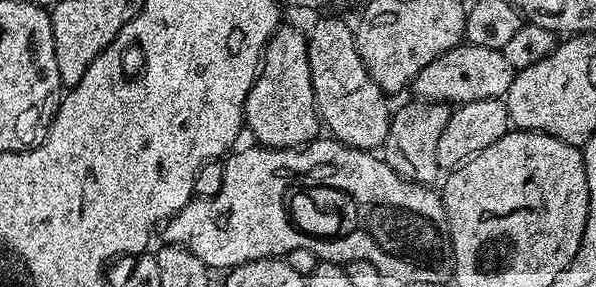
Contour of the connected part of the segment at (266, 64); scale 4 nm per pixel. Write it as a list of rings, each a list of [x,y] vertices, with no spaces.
[[[278,28],[265,45],[261,67],[245,100],[245,125],[262,146],[295,149],[318,136],[319,116],[308,65],[308,43],[304,32]]]

